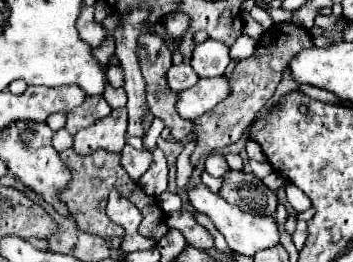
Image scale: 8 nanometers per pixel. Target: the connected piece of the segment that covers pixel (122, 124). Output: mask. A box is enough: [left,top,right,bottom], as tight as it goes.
[74,107,128,155]

